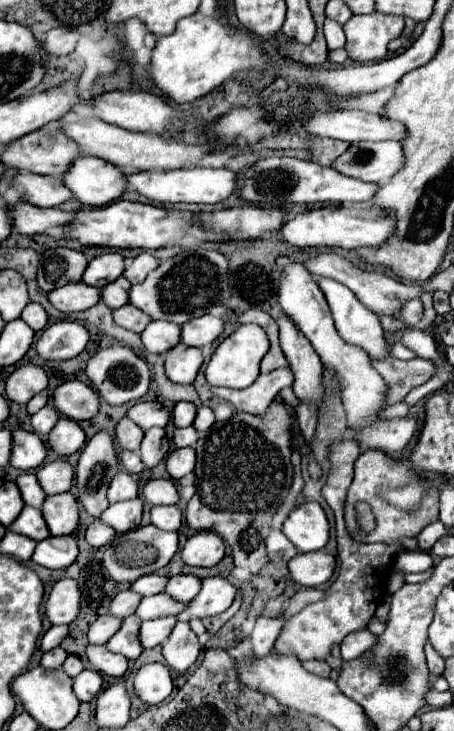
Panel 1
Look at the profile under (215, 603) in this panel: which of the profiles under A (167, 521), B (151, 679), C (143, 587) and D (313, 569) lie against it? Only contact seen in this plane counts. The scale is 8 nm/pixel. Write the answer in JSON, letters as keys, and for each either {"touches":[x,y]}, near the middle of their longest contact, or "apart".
{"A":"apart","B":"apart","C":"apart","D":"apart"}

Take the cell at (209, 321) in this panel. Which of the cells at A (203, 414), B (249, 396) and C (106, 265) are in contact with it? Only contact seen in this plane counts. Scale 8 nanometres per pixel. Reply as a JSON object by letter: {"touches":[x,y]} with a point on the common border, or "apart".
{"A":"apart","B":"apart","C":"apart"}

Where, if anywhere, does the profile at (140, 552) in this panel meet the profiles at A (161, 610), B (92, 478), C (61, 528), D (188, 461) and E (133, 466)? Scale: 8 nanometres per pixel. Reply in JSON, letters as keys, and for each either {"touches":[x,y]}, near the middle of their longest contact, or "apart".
{"A":"apart","B":"apart","C":"apart","D":"apart","E":"apart"}

